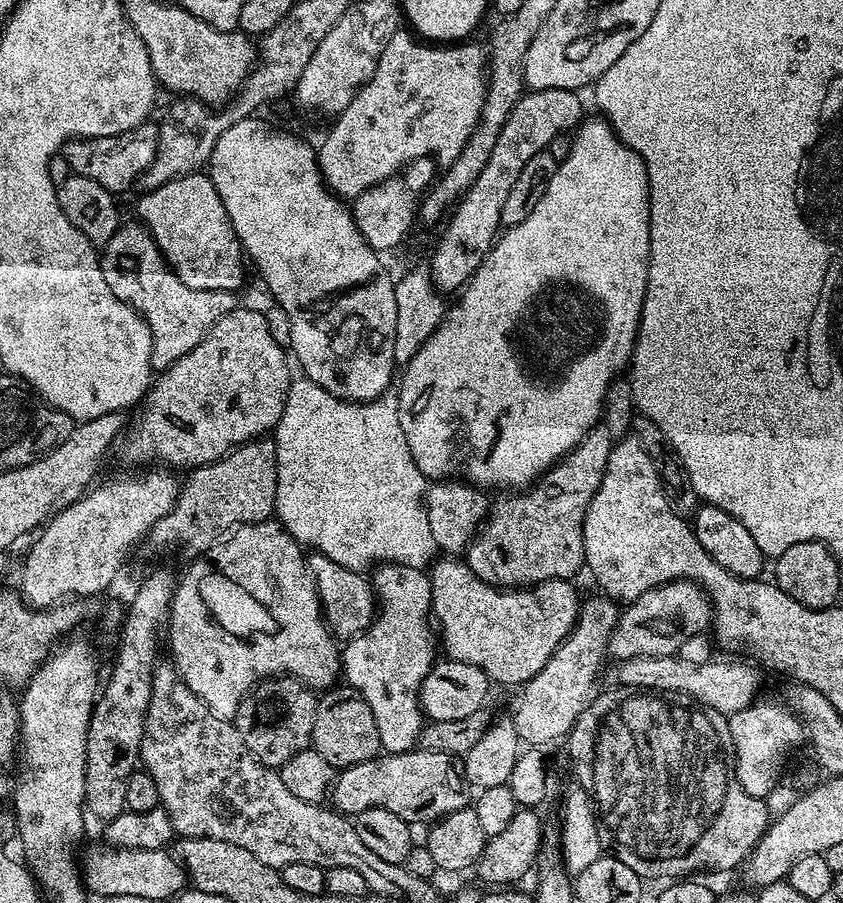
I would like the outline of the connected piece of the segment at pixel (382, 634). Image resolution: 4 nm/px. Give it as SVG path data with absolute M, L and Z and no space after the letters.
M385 563L371 573L370 579L378 601L376 619L365 632L343 645L342 676L348 679L347 687L362 694L366 706L374 713L381 749L388 754L411 752L417 747L426 723L424 709L420 707L420 687L438 660L432 582L429 573L421 568Z

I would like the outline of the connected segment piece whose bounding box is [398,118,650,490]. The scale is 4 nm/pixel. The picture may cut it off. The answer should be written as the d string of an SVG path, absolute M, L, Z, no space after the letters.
M589 119L575 129L570 154L557 163L554 178L550 178L534 210L530 210L522 222L499 233L496 243L480 263L480 269L468 279L459 293L460 301L445 311L444 321L432 331L414 358L403 365L404 377L400 380L398 391L398 418L402 422L402 434L406 434L406 443L410 445L410 454L425 478L452 478L459 474L480 490L489 490L495 484L500 490L520 490L531 485L576 446L591 428L596 427L604 410L604 398L608 395L609 386L623 373L620 372L623 368L625 371L629 367L632 347L636 345L636 332L640 328L642 302L648 281L648 175L644 159L616 137L616 131L608 127L607 120L595 119Z

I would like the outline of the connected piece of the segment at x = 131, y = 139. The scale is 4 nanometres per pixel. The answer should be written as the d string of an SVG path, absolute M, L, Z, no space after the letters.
M145 122L136 129L135 132L123 132L117 136L85 136L68 141L62 149L66 161L68 161L71 171L82 178L94 178L98 186L102 186L110 193L121 194L127 190L131 184L135 185L140 176L154 162L158 147L158 132L155 127L151 128L151 123Z

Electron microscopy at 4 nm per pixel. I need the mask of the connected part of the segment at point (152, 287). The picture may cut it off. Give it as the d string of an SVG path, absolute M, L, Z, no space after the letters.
M121 223L120 229L102 245L100 265L106 278L106 286L122 302L140 313L152 331L152 367L156 370L169 368L182 354L190 354L202 338L226 314L238 307L236 292L226 290L194 290L182 282L168 267L168 262L148 233L143 223Z

